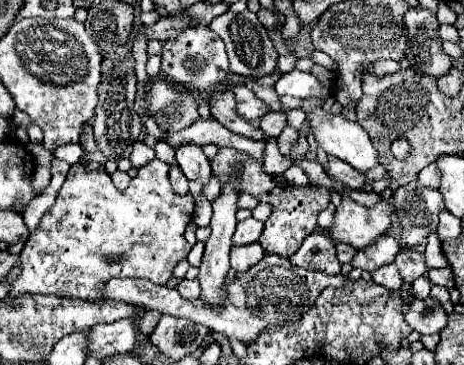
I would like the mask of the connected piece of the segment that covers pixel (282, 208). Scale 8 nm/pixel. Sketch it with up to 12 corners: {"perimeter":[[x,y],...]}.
{"perimeter":[[221,147],[211,169],[225,183],[241,161],[243,193],[273,205],[261,247],[291,257],[331,201],[325,187],[281,187],[253,157]]}

